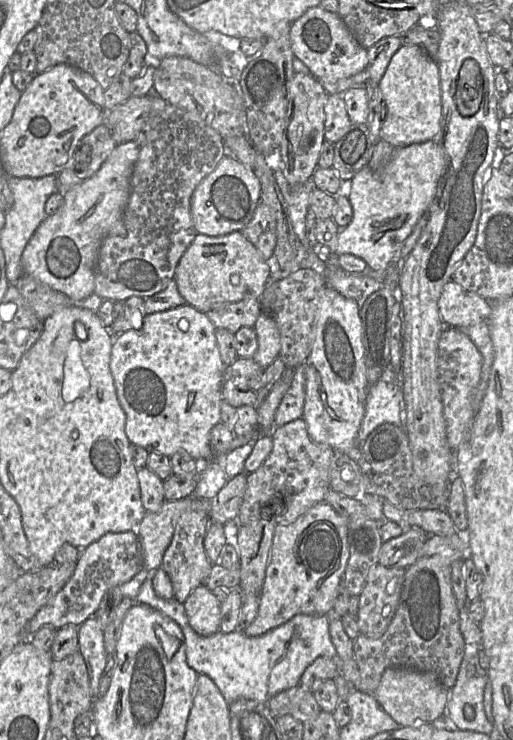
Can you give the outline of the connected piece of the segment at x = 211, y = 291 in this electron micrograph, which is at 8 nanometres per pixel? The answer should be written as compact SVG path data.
M234 231L218 237L197 233L176 267L174 280L186 304L206 313L246 296L259 299L270 275L270 267L260 252L241 231Z

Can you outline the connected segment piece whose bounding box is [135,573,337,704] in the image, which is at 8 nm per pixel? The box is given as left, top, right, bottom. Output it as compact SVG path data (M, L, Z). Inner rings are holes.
M152 573L141 585L135 601L153 607L179 625L185 638L188 665L198 674L207 675L218 687L227 704L238 698L252 699L267 704L277 693L299 685L304 670L316 658L325 656L337 659L337 652L329 633L328 615L297 614L286 623L255 637L247 636L241 630L235 630L231 633L223 633L219 630L210 636L202 636L190 626L183 603L175 598L163 599L156 595L152 584Z

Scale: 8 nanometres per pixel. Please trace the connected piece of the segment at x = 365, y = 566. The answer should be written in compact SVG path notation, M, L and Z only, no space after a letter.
M330 489L324 501L331 505L338 515L347 520L349 560L342 583L350 596L359 596L364 588L370 569L379 561L379 554L383 544L379 531L379 523L368 516L365 506L357 499L343 496Z

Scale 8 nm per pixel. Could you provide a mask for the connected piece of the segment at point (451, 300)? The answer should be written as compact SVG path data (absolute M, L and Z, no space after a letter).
M450 280L443 287L438 309L446 326L468 328L488 320L492 303Z

